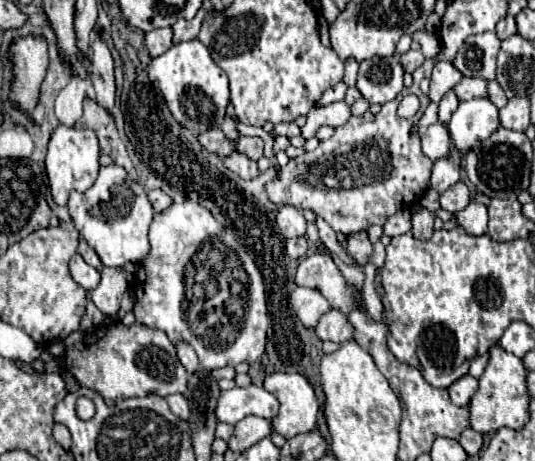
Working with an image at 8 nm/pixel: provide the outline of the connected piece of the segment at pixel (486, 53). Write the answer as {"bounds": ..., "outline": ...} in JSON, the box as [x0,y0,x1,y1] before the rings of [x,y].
{"bounds":[451,32,501,80],"outline":[[[495,32],[473,34],[457,50],[457,56],[453,58],[451,64],[463,76],[479,76],[485,80],[495,80],[495,60],[499,44],[501,40],[495,36]]]}

